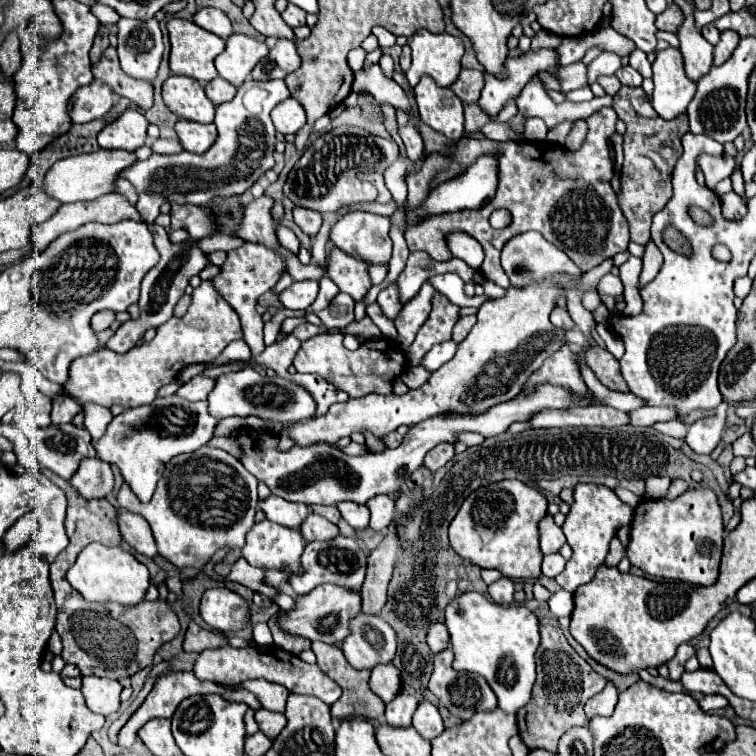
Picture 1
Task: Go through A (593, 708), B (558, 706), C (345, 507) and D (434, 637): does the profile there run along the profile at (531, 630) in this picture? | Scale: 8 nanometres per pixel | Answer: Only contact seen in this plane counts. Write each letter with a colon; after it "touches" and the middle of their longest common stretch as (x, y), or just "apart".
A: apart
B: touches (536, 664)
C: apart
D: touches (448, 634)

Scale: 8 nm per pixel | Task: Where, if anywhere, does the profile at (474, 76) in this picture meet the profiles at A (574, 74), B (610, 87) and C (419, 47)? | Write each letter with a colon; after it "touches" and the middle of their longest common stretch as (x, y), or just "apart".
A: apart
B: apart
C: touches (455, 79)

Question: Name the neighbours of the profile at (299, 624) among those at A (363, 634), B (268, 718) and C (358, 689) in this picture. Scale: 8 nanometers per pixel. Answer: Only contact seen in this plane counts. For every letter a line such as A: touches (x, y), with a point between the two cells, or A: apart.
A: touches (348, 626)
B: apart
C: touches (324, 642)

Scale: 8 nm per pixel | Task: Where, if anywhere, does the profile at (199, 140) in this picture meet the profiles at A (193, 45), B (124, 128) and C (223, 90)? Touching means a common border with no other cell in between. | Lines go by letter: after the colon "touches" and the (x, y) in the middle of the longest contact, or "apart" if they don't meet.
A: apart
B: apart
C: apart

